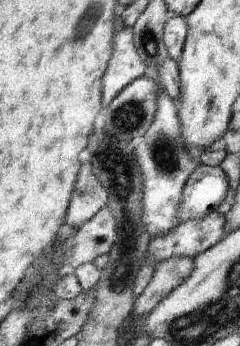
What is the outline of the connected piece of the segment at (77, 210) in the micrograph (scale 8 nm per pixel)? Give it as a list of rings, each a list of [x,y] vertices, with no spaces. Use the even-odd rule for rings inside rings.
[[[90,162],[81,164],[81,173],[78,175],[77,186],[74,189],[69,210],[67,211],[65,227],[78,229],[90,218],[94,218],[99,210],[108,206],[109,191],[94,174]]]

